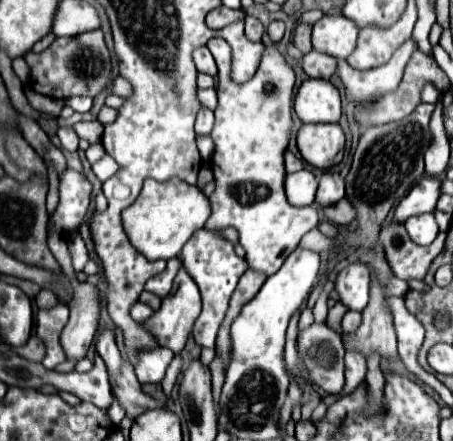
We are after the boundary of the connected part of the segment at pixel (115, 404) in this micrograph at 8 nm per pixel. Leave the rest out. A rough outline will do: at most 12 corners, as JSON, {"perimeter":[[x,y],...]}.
{"perimeter":[[112,393],[112,405],[108,407],[108,415],[114,425],[120,425],[124,419],[124,407]]}

